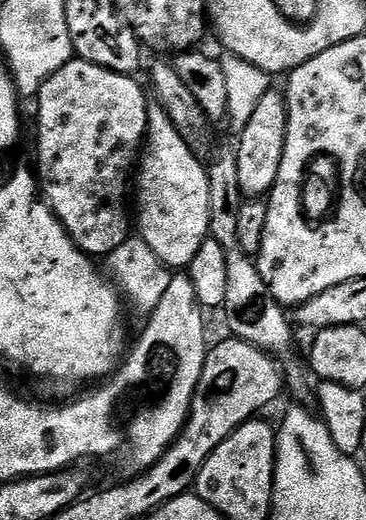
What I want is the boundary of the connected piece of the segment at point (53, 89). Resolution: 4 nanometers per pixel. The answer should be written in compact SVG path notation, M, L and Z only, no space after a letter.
M75 57L70 62L64 64L54 75L48 76L44 80L36 95L38 102L38 166L36 162L36 177L40 183L41 193L47 206L53 210L56 217L61 220L62 227L70 234L70 238L82 249L85 254L91 256L108 256L120 244L124 244L126 239L132 234L132 214L126 211L126 193L132 190L132 175L136 170L136 163L140 158L140 151L144 146L146 137L146 121L148 120L148 94L142 91L142 86L138 83L137 77L129 74L117 74L108 68L100 68L96 64L86 62L80 57Z

